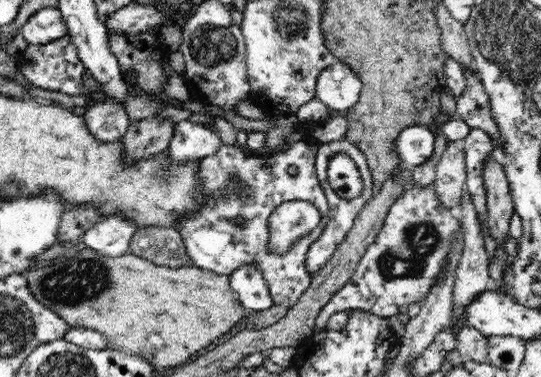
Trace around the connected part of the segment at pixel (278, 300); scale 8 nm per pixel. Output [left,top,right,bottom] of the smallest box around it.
[178,138,329,308]

